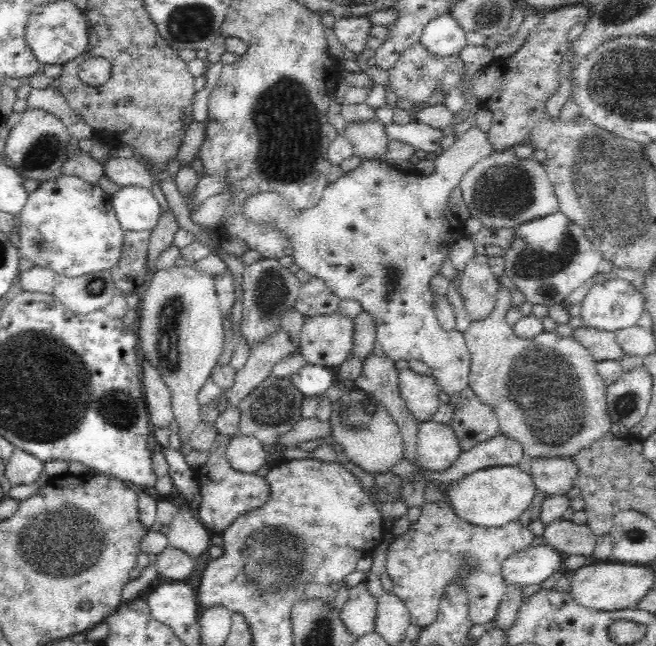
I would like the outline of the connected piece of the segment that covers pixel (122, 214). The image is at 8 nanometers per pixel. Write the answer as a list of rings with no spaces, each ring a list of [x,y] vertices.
[[[123,186],[111,196],[112,207],[124,230],[150,230],[157,226],[160,205],[152,190],[140,186]]]

